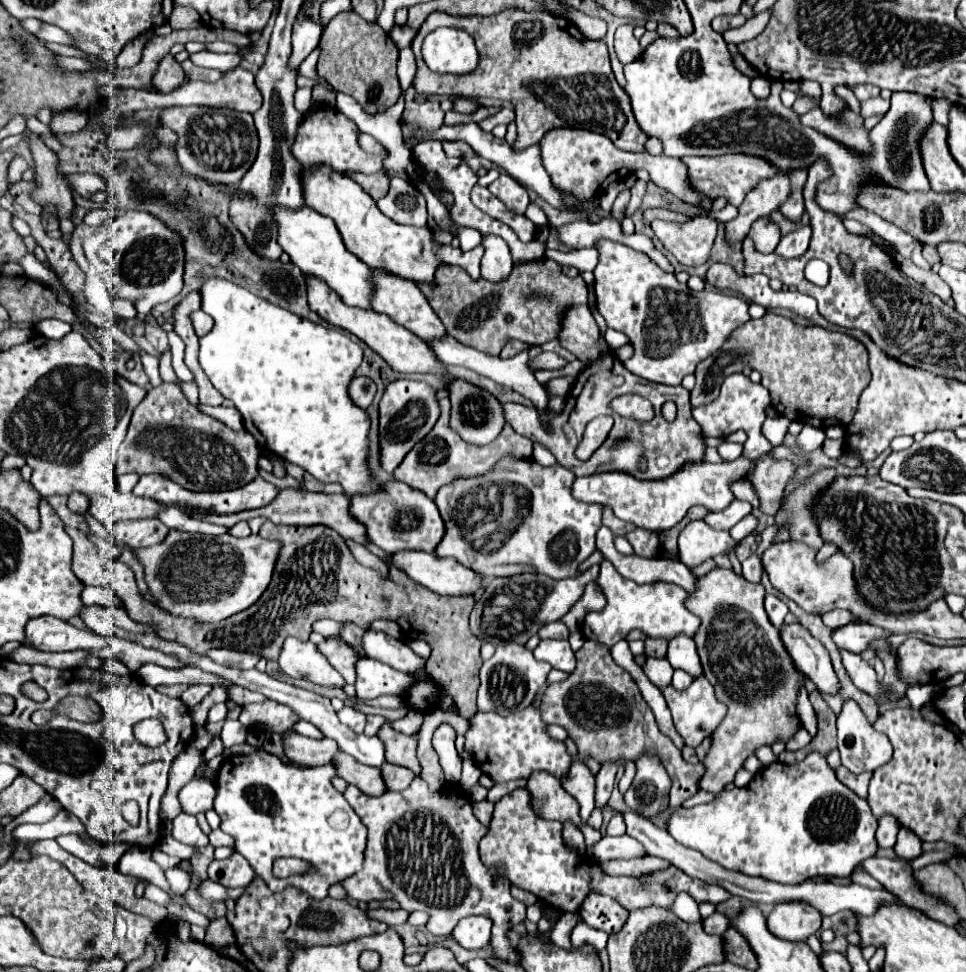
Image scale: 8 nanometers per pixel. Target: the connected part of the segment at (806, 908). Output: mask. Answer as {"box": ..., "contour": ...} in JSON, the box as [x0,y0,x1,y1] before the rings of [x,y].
{"box":[768,901,822,941],"contour":[[[804,901],[778,903],[768,915],[768,929],[784,941],[806,941],[820,929],[822,915]]]}

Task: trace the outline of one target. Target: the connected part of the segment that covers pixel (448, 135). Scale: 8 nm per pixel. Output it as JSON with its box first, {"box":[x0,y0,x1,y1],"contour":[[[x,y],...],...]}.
{"box":[434,123,582,213],"contour":[[[458,123],[458,125],[442,125],[436,133],[434,139],[442,141],[466,141],[480,157],[500,165],[504,171],[508,171],[518,183],[522,183],[526,189],[534,191],[538,197],[542,197],[544,201],[548,201],[552,207],[560,209],[560,211],[568,211],[568,213],[582,213],[582,201],[578,201],[576,197],[572,197],[572,193],[564,193],[558,187],[554,187],[552,179],[548,177],[542,161],[540,161],[540,147],[538,145],[530,145],[524,151],[516,151],[512,145],[508,145],[504,139],[496,139],[492,133],[484,133],[476,123]]]}

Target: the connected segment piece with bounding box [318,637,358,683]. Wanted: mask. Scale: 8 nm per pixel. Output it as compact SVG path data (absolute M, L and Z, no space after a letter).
M330 637L328 641L320 643L318 649L322 655L326 655L330 665L346 679L346 683L356 681L356 659L358 659L358 655L346 641Z

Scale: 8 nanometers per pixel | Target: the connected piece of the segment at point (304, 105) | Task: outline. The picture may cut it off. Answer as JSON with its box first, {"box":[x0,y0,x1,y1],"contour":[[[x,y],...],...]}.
{"box":[294,87,312,113],"contour":[[[308,87],[298,88],[294,94],[294,105],[300,113],[308,111],[308,107],[311,105],[312,89]]]}

